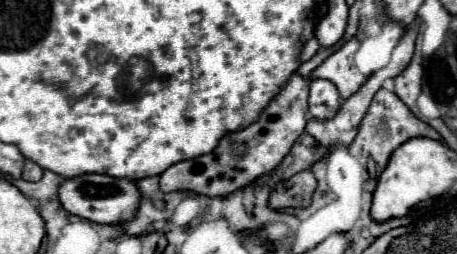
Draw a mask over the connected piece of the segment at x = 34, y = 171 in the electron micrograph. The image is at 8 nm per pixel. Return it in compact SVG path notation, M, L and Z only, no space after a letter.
M25 161L23 179L25 181L39 181L41 179L41 167L37 163L33 163L33 161Z

